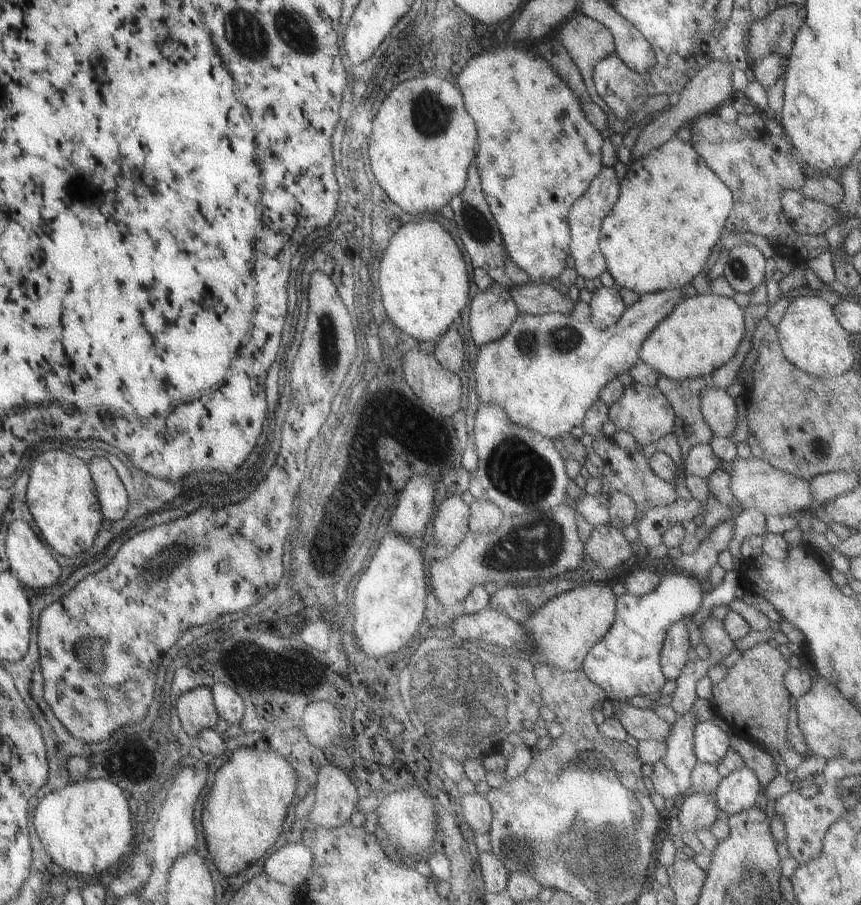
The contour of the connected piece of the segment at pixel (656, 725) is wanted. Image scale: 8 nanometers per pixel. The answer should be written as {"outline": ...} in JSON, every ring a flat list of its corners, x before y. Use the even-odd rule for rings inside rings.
{"outline":[[610,700,612,716,621,722,629,736,635,740,655,740,667,744,667,736,671,732,671,721,658,717,651,709,638,708,621,702]]}

